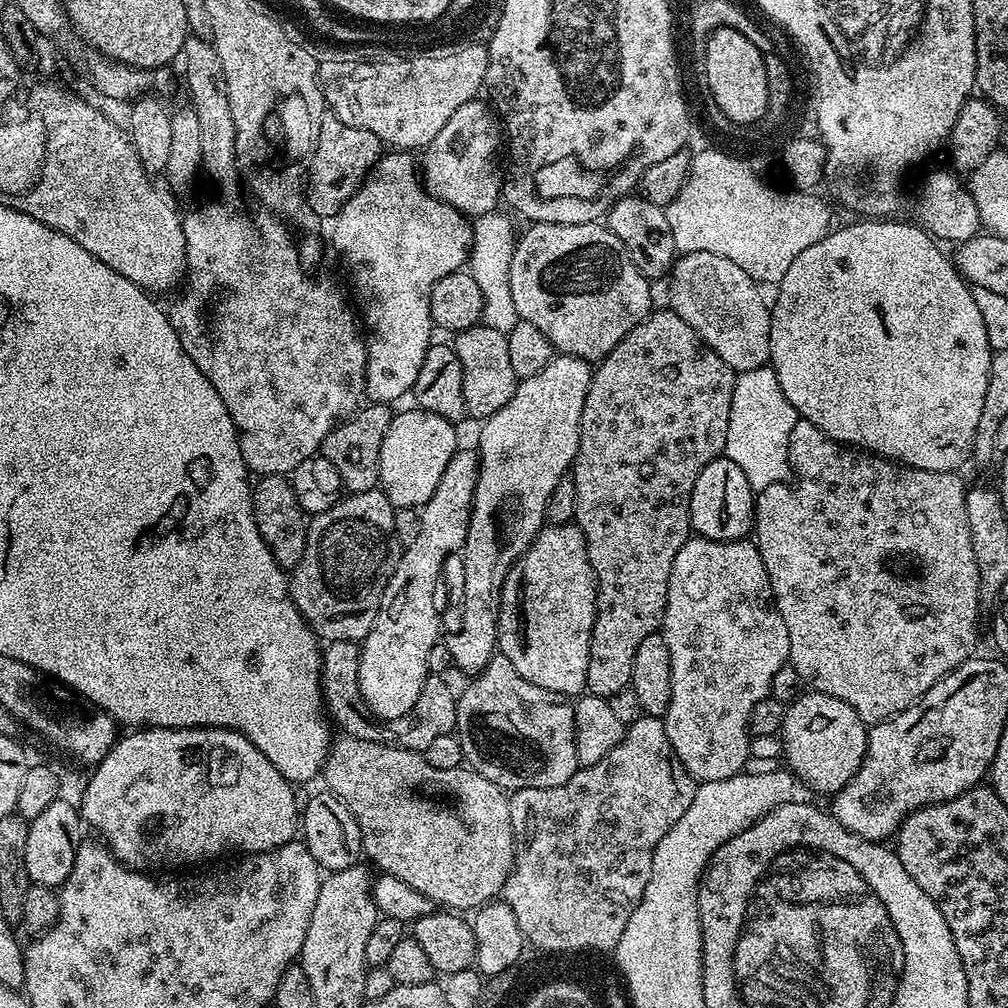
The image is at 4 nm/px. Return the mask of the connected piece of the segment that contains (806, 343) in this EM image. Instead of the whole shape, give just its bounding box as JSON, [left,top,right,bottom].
[770,218,993,472]

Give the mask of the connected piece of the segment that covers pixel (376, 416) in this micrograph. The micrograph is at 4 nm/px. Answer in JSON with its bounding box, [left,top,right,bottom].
[320,402,393,493]

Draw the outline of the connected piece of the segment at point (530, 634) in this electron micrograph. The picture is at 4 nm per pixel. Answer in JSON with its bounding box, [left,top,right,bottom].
[496,523,596,698]

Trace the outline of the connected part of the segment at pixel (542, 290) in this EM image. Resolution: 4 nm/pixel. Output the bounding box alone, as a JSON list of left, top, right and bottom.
[508,222,654,362]

